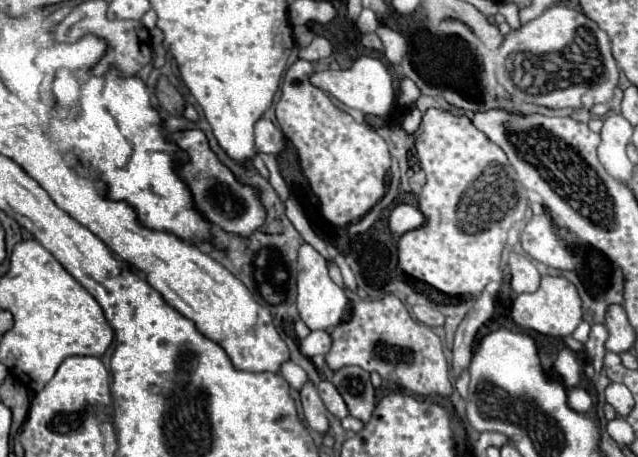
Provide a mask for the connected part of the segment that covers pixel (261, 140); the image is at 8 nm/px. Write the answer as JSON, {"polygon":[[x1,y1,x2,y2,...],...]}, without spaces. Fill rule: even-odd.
{"polygon":[[266,117,258,119,254,125,254,143,256,149,262,153,280,153,284,149,284,135,282,131]]}

